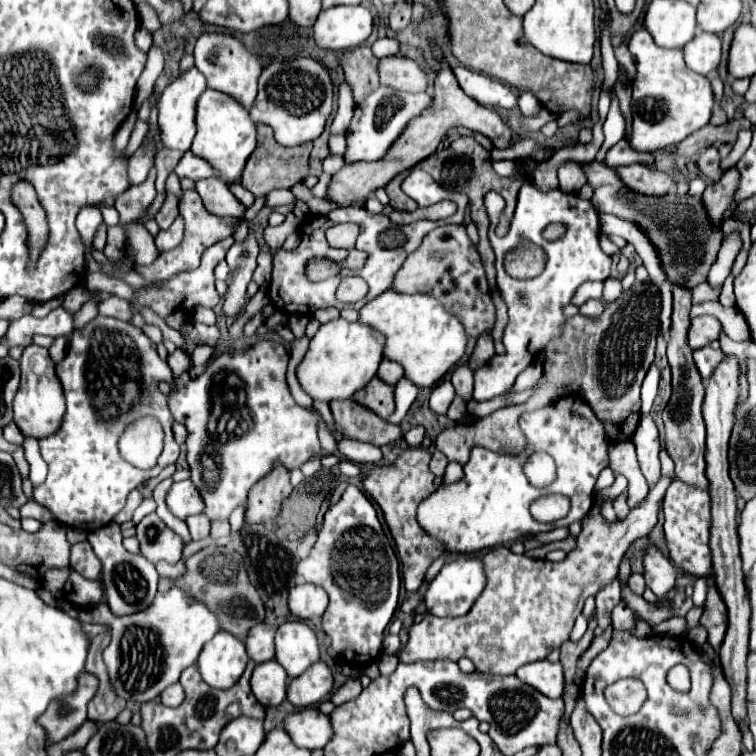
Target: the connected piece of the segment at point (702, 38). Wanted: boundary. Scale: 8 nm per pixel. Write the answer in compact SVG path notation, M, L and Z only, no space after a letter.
M696 34L688 46L682 48L684 52L684 62L690 70L708 76L710 72L716 70L720 62L720 52L722 52L722 42L716 34Z

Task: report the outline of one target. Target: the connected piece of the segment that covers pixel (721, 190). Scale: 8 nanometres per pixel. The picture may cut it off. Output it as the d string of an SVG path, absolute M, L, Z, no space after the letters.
M730 168L728 172L724 172L724 176L716 184L710 184L700 198L704 202L704 208L708 212L708 218L710 218L712 226L716 230L720 230L722 214L732 202L732 194L736 190L736 180L738 180L736 168Z

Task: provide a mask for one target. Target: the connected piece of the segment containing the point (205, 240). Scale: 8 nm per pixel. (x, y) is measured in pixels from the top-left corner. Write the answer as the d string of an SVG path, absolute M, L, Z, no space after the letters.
M186 190L184 196L179 201L179 213L184 218L184 240L180 246L176 246L174 250L168 250L168 252L162 252L152 264L148 266L136 266L136 272L150 280L150 282L162 282L162 280L168 280L172 278L174 274L178 272L184 272L184 270L194 270L198 264L200 264L200 256L202 252L212 246L214 242L220 242L224 240L226 236L232 236L234 230L238 228L240 220L236 218L222 218L222 216L214 216L214 214L208 214L208 210L204 210L204 204L200 202L200 196L192 190Z

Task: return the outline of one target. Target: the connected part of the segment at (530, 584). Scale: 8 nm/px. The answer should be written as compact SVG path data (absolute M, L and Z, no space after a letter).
M660 478L660 482L656 484L654 490L650 490L650 494L646 496L646 500L644 500L636 510L630 510L630 514L628 514L626 520L616 520L616 522L612 522L612 524L602 516L602 508L600 508L598 504L594 504L592 510L582 518L582 532L576 536L576 548L574 548L572 552L568 552L568 556L566 556L562 562L534 560L534 558L528 558L528 556L524 556L524 554L514 554L514 552L510 552L510 548L506 548L506 546L494 546L494 548L490 548L490 550L482 556L482 566L484 566L484 574L486 574L486 586L484 586L482 594L478 596L478 600L474 602L474 606L470 608L470 612L464 614L464 616L458 616L458 618L438 618L438 616L426 612L426 614L424 614L424 620L422 620L420 624L412 624L412 626L408 628L408 642L406 642L406 646L400 650L398 660L400 660L400 662L418 662L418 660L454 660L454 662L456 662L458 658L466 656L466 658L470 658L470 660L474 662L476 670L482 672L482 674L514 674L520 666L524 666L524 664L528 664L528 662L544 660L554 648L558 648L562 642L568 640L568 634L570 634L570 630L572 630L572 626L574 626L574 620L576 620L578 614L582 612L582 606L584 606L586 598L596 596L604 586L608 586L608 584L618 576L618 564L620 564L622 556L626 554L628 546L630 546L634 540L648 536L650 530L656 526L656 522L658 522L658 506L660 506L660 502L662 502L662 498L664 498L664 490L666 490L668 486L670 486L670 478Z

